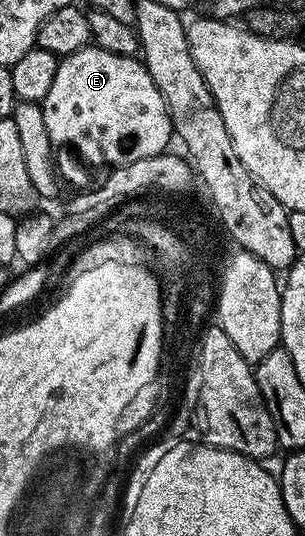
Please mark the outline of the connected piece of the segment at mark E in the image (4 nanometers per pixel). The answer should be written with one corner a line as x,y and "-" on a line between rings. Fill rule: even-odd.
87,47
63,57
58,63
56,79
52,79
52,87
40,104
44,111
44,124
48,126
48,139
52,139
54,146
70,144
81,156
102,163
107,161
110,167
136,163
136,159
165,153
170,137
172,141
170,112
164,103
164,95
160,95
160,87
152,83
152,75
148,75
137,56
112,55
112,51

